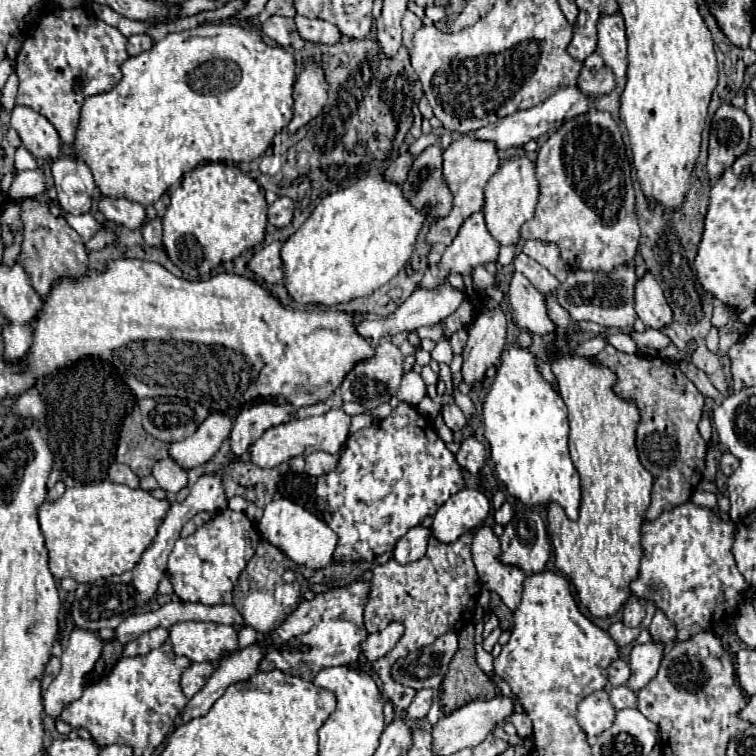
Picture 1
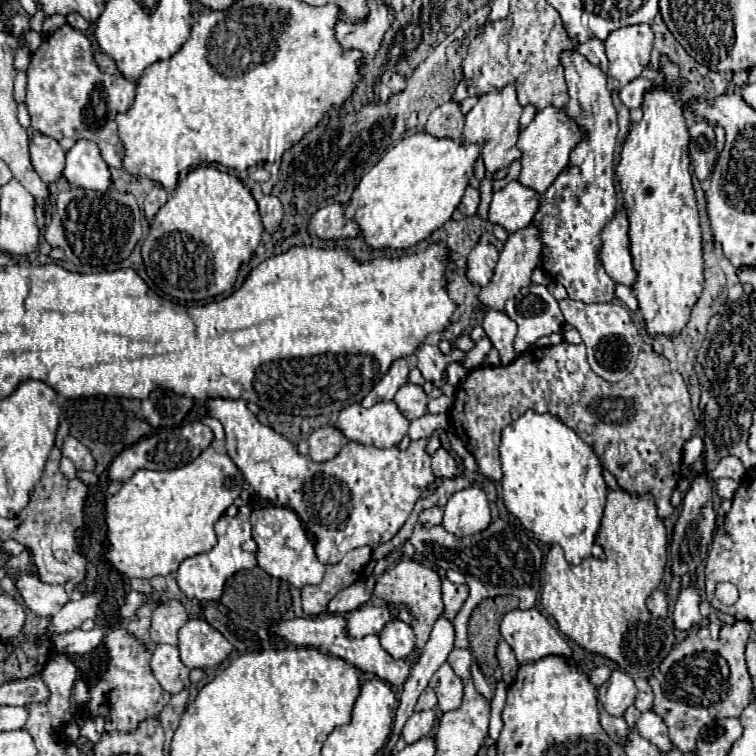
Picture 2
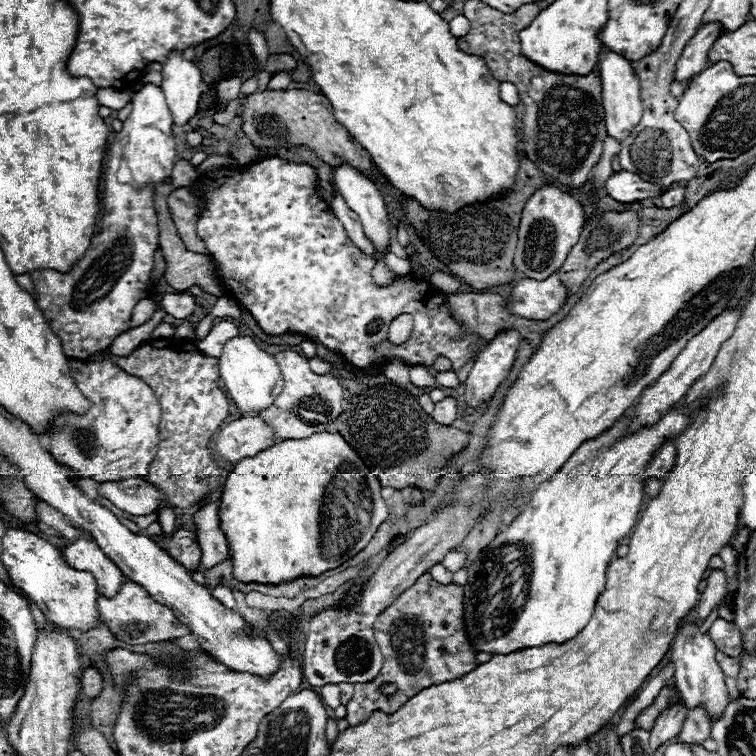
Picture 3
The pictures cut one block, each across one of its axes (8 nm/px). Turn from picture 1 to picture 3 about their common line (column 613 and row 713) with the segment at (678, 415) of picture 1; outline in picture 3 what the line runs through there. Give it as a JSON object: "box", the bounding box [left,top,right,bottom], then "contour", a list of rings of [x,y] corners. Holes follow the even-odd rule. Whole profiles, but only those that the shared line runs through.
{"box":[346,572,476,726],"contour":[[[426,572],[376,618],[374,638],[384,656],[384,664],[376,680],[354,686],[354,696],[346,704],[346,718],[350,726],[364,722],[374,710],[394,712],[422,688],[456,680],[476,668],[476,652],[468,644],[468,636],[464,632],[462,600],[462,586],[444,586],[432,580],[432,576]],[[386,682],[396,686],[396,694],[390,698],[382,692]]]}

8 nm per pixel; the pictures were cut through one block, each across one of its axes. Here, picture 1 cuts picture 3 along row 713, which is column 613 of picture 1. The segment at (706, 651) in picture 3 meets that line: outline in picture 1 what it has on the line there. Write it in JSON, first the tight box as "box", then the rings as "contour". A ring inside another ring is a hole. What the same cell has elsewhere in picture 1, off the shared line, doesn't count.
{"box":[578,690,616,736],"contour":[[[608,690],[592,692],[590,696],[586,696],[586,698],[578,704],[578,722],[580,722],[580,726],[584,728],[584,732],[586,732],[588,736],[598,736],[598,734],[602,734],[606,728],[610,728],[610,726],[614,724],[614,716],[616,716],[616,712],[614,712],[614,706],[610,704],[610,694],[608,694]]]}

